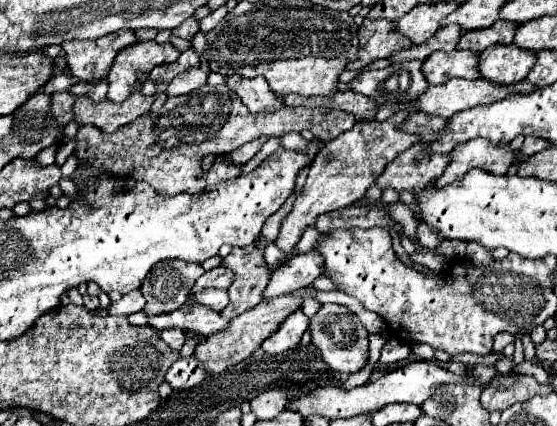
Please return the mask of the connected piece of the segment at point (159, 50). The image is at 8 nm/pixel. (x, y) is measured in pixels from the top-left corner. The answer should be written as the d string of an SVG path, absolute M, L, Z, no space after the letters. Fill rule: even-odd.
M136 41L136 45L130 45L128 49L122 49L116 55L116 61L112 63L112 69L108 73L108 99L112 101L124 101L134 87L140 87L140 81L136 79L136 71L150 73L152 67L162 63L172 63L180 57L180 51L168 41L168 43L156 43L156 41Z

